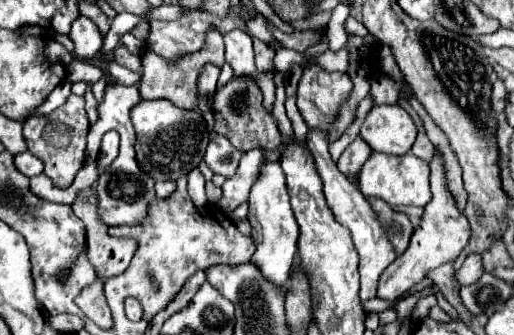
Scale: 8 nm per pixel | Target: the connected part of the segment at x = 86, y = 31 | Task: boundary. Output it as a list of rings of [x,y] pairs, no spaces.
[[[80,16],[72,22],[70,40],[76,46],[76,54],[86,56],[86,58],[94,58],[98,54],[98,50],[102,48],[100,46],[102,44],[102,34],[100,34],[98,26],[86,16]]]

